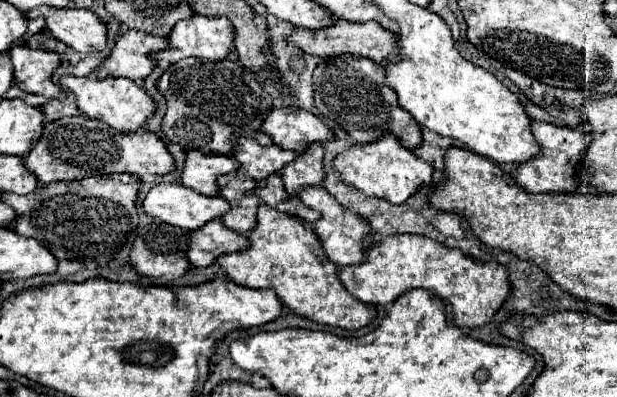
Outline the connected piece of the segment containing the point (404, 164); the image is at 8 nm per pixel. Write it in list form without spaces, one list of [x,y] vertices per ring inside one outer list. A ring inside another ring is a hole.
[[[385,133],[381,139],[367,145],[349,145],[335,157],[335,169],[339,169],[339,177],[343,177],[347,185],[351,183],[365,195],[381,197],[391,203],[403,203],[421,185],[429,185],[433,175],[433,167],[427,161],[417,159],[409,149],[401,147],[397,137],[391,133]]]

